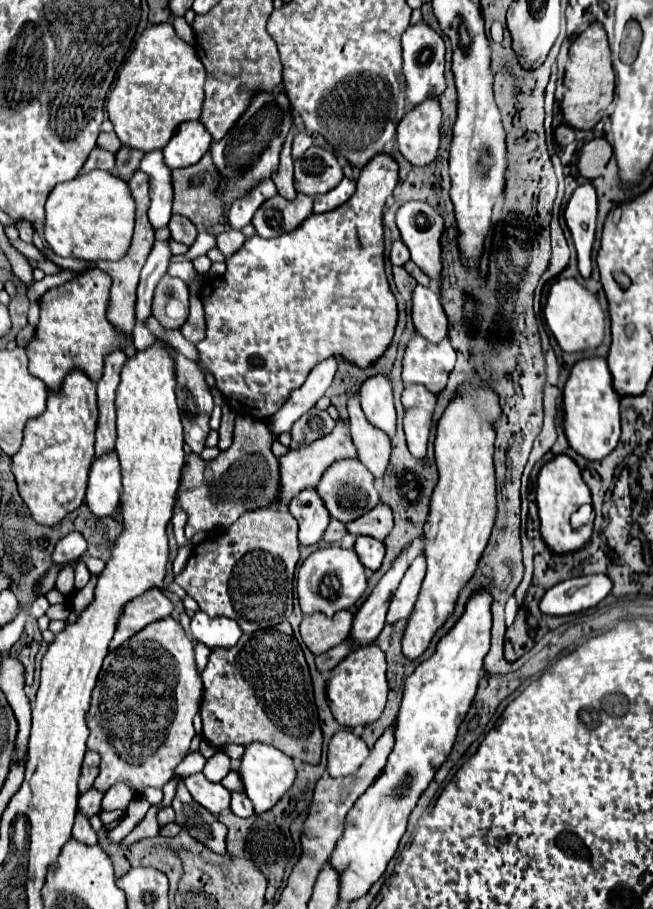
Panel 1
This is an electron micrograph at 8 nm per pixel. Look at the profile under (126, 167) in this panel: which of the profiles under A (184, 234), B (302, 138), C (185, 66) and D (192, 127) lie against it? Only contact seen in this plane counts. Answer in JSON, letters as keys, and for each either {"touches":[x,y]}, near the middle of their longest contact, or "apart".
{"A":"apart","B":"apart","C":{"touches":[134,148]},"D":"apart"}

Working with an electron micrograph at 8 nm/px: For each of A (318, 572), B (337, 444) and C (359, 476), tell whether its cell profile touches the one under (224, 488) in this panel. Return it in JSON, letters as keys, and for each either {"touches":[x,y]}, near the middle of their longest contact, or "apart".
{"A":"apart","B":{"touches":[279,481]},"C":"apart"}

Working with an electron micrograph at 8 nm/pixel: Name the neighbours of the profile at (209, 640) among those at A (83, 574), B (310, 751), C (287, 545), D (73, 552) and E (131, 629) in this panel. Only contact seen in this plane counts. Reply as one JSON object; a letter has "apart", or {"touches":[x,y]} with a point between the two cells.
{"A":"apart","B":{"touches":[229,647]},"C":{"touches":[223,616]},"D":"apart","E":"apart"}

